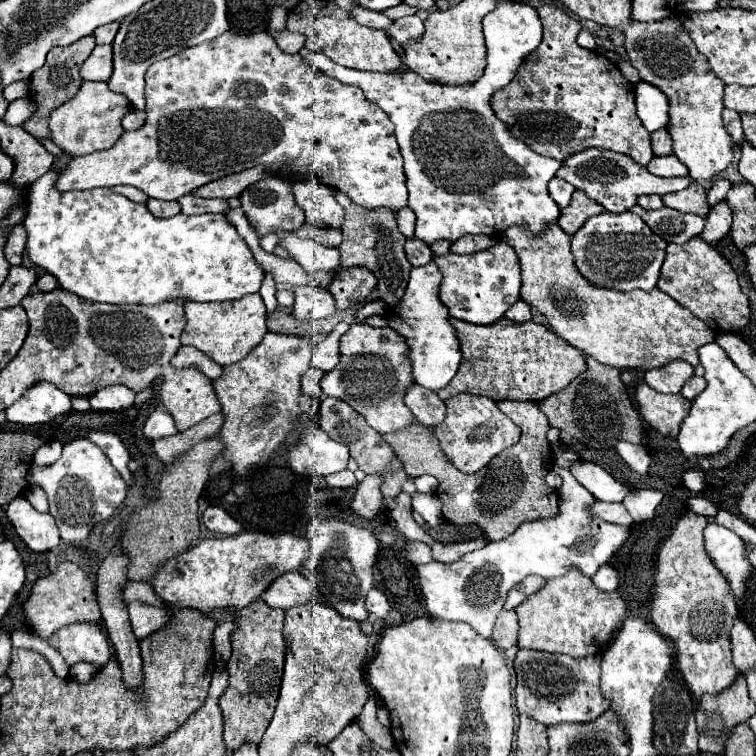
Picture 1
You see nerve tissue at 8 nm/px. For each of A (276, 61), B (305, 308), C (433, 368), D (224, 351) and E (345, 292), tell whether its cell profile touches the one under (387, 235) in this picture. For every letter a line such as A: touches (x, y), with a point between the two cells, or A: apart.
A: touches (359, 204)
B: touches (320, 286)
C: touches (404, 291)
D: apart
E: touches (352, 267)

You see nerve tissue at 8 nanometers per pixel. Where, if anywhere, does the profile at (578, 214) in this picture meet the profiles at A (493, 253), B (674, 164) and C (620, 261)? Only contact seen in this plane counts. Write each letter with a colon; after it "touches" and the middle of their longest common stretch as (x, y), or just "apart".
A: apart
B: apart
C: touches (587, 219)

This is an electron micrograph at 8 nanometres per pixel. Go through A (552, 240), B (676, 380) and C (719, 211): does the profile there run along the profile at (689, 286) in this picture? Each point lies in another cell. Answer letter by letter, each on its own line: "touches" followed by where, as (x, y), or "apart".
A: touches (687, 310)
B: apart
C: touches (705, 240)

